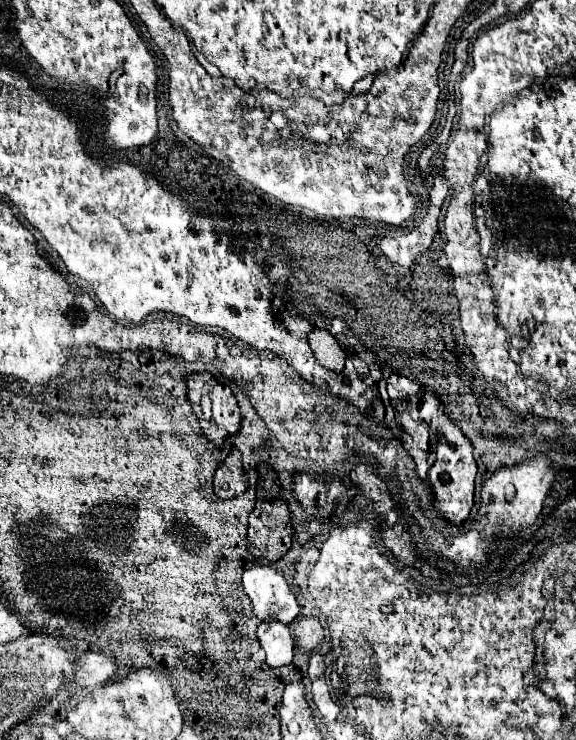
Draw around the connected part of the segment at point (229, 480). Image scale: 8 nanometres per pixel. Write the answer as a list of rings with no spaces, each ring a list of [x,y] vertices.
[[[232,449],[226,461],[214,473],[214,493],[220,499],[232,499],[248,489],[248,477],[242,467],[242,455]]]

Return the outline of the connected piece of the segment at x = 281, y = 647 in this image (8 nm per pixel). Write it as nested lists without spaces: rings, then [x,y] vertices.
[[[280,621],[260,623],[256,635],[262,649],[266,651],[266,663],[270,667],[282,667],[292,663],[296,641],[290,631],[290,625],[282,625]]]

